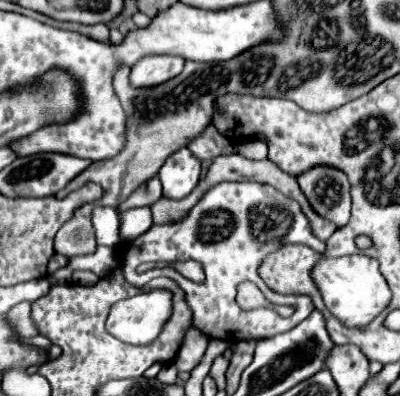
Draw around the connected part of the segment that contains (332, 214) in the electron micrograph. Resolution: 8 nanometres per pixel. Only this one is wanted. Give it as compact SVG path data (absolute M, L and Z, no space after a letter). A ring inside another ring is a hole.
M314 167L300 175L300 189L320 217L338 229L350 221L350 183L346 175L330 167Z

